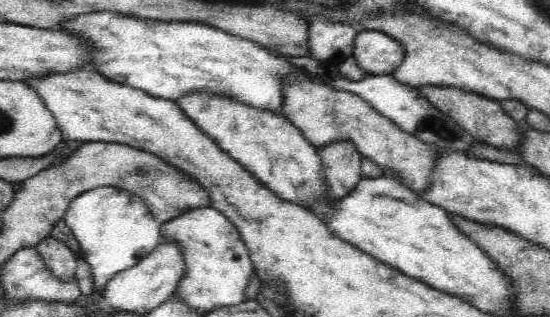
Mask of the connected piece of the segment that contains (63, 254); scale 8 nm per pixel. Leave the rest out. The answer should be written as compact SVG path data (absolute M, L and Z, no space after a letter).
M51 236L42 239L37 244L36 249L44 265L51 270L56 278L61 280L61 283L69 282L69 279L75 279L78 258L66 243Z

